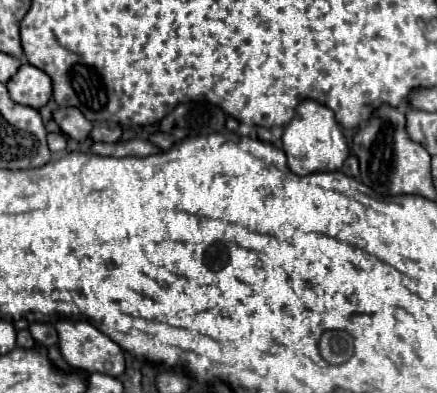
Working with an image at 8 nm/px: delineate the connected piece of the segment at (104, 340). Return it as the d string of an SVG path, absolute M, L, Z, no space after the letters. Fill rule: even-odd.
M67 319L67 321L57 323L57 331L59 331L59 351L71 367L85 369L85 371L91 371L91 373L97 371L97 373L111 375L111 377L119 377L125 371L123 349L115 341L111 341L105 333L95 329L91 323Z

